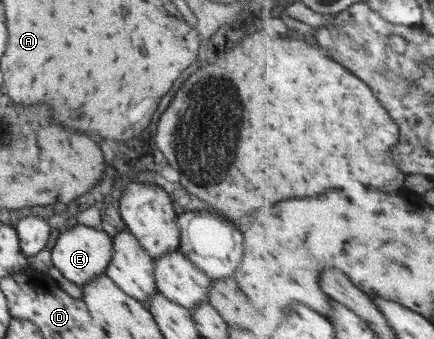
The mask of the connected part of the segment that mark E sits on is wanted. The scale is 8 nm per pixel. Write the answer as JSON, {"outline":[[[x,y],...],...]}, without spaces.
{"outline":[[[76,224],[70,229],[61,229],[50,249],[52,267],[56,267],[62,277],[68,279],[77,286],[81,286],[88,280],[94,279],[98,274],[104,274],[105,267],[110,261],[112,244],[110,235],[84,225]]]}

